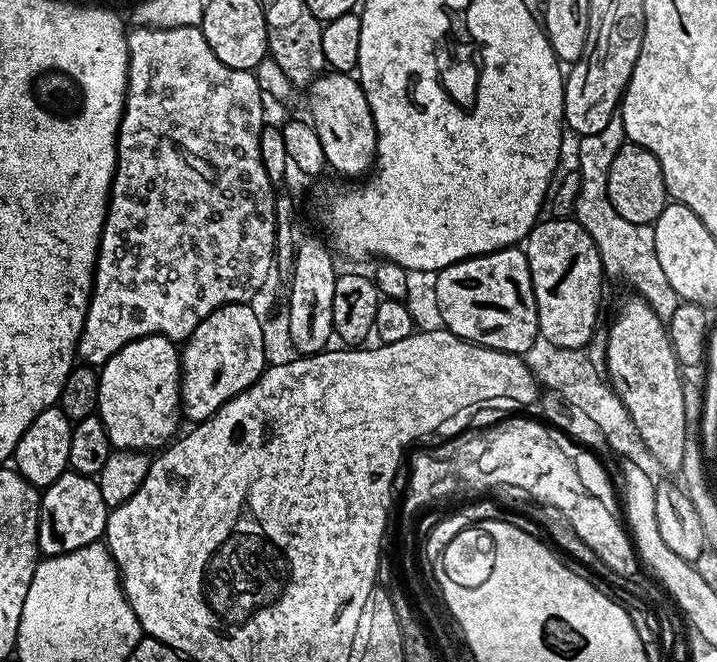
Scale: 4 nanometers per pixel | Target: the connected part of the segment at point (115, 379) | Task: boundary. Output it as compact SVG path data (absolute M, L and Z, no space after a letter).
M143 336L130 341L118 354L105 364L99 365L98 402L96 412L102 426L106 426L108 441L113 449L121 452L151 453L151 448L160 450L177 435L176 427L182 421L180 406L180 348L177 341L165 336Z

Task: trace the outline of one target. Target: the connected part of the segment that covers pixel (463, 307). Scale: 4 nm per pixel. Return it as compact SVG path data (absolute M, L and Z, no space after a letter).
M523 247L503 248L490 254L466 258L446 266L435 273L436 308L440 311L439 323L458 338L484 348L523 354L534 346L540 336L538 310L534 298L534 282L530 278L530 262L526 262Z

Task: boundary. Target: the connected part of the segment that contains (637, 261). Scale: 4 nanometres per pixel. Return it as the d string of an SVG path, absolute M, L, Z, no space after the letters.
M613 118L598 134L590 134L580 138L578 162L580 163L580 189L574 209L574 219L578 221L594 238L598 246L598 254L602 258L602 266L609 277L617 276L624 284L633 288L635 295L647 302L663 321L669 320L674 310L680 305L681 298L674 294L674 286L666 278L661 268L648 272L654 264L654 230L650 224L635 224L626 222L618 210L610 202L610 194L606 190L606 178L610 174L610 164L618 150L626 142L624 123L619 118Z

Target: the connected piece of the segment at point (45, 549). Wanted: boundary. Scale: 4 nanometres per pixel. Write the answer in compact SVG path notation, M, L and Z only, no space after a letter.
M71 470L43 489L40 497L40 521L38 522L38 546L41 557L61 556L82 546L97 543L108 525L110 506L102 498L99 479L83 476Z

